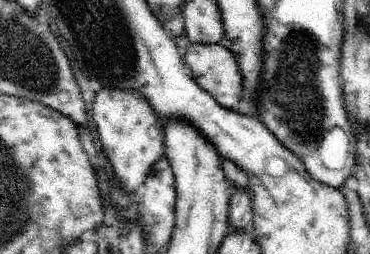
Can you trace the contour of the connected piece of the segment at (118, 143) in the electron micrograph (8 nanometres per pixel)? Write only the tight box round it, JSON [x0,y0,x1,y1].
[92,88,166,193]

